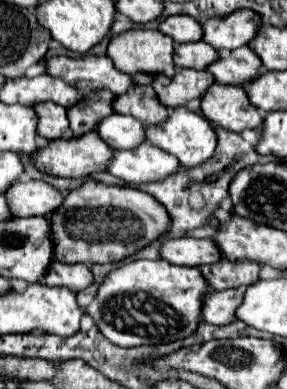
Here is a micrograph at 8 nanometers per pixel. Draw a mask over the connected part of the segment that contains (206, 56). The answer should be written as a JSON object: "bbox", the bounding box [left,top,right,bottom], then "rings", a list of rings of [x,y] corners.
{"bbox":[174,42,218,70],"rings":[[[188,42],[178,44],[174,50],[174,62],[178,68],[194,68],[194,70],[206,70],[214,60],[218,60],[218,50],[210,48],[206,42]]]}

